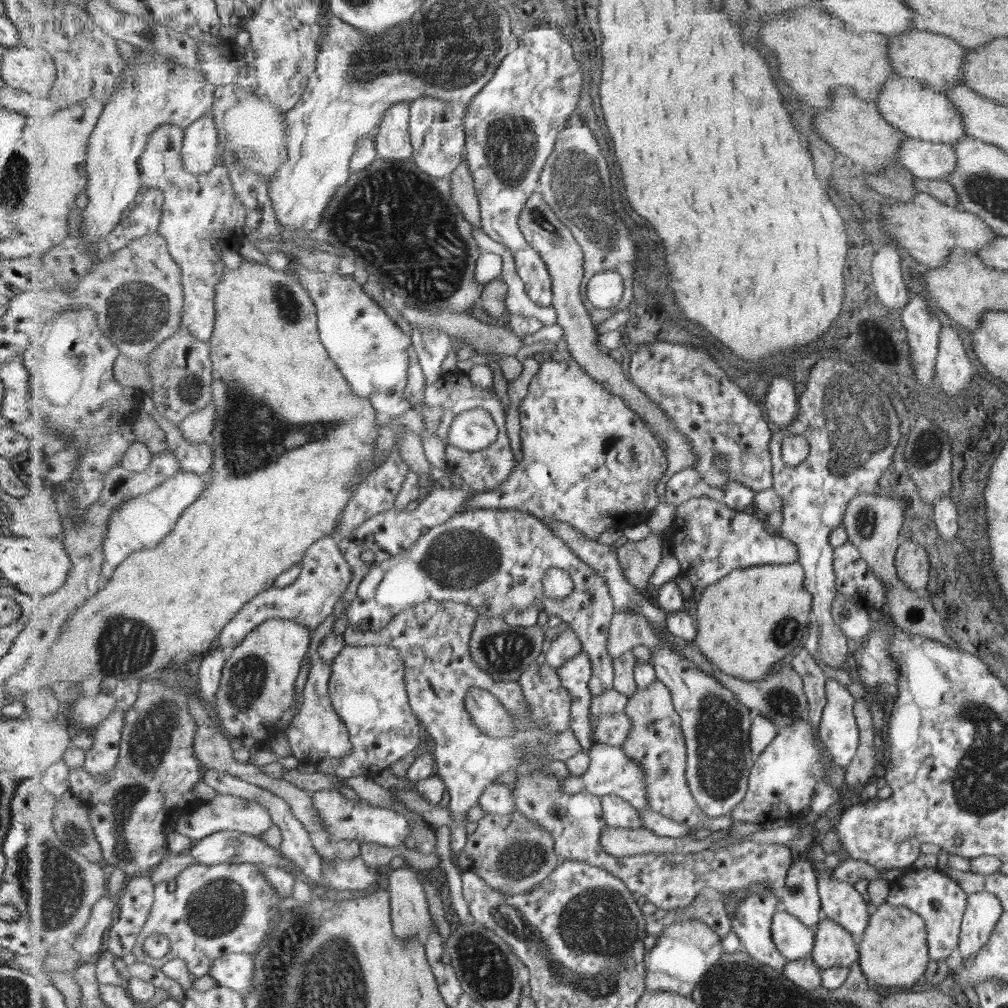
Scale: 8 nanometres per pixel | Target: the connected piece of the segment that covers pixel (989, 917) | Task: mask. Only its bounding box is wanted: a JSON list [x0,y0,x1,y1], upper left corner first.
[958,891,1001,960]

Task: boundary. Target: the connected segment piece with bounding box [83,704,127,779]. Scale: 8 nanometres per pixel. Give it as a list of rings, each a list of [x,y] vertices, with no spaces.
[[[122,704],[116,706],[107,720],[91,730],[94,745],[86,751],[86,764],[83,767],[96,778],[107,779],[110,772],[115,770],[120,757],[126,710]]]

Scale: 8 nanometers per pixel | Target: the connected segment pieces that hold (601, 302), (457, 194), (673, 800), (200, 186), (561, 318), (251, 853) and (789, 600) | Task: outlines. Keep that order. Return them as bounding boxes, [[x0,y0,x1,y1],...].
[[588,271,624,311],[451,158,483,231],[623,680,734,831],[140,124,247,342],[519,190,698,501],[190,831,294,870],[695,561,814,680]]

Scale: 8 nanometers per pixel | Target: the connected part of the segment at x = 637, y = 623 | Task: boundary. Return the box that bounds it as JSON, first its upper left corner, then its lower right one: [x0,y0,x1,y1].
[610,609,664,660]

